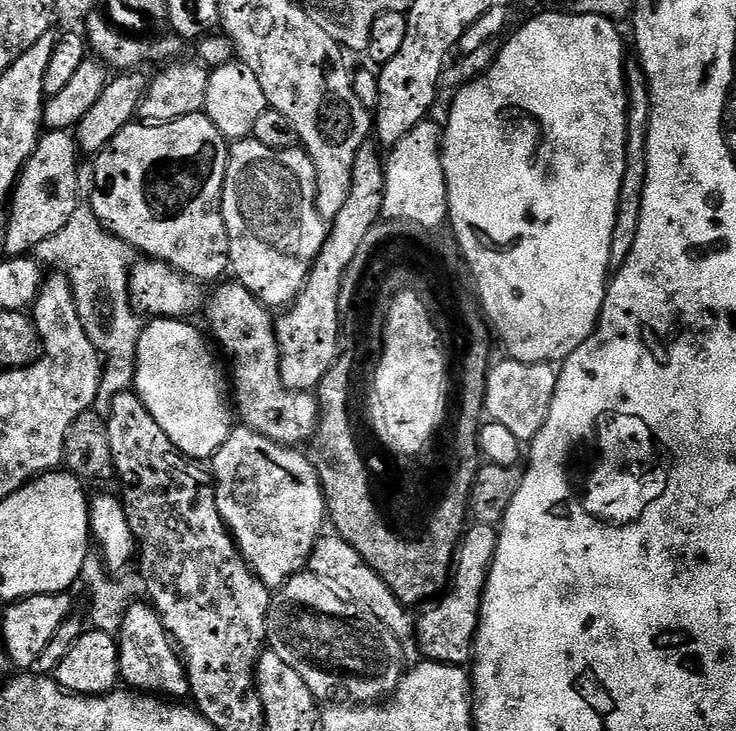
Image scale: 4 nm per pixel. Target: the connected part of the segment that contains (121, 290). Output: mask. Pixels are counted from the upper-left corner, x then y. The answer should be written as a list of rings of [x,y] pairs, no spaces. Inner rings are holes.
[[[77,206],[74,214],[70,214],[70,222],[58,230],[58,234],[50,234],[46,242],[38,242],[34,253],[41,265],[54,264],[57,273],[67,276],[72,293],[76,299],[78,318],[82,318],[82,326],[100,351],[100,359],[104,361],[104,377],[96,395],[96,404],[111,405],[118,394],[129,391],[136,383],[136,342],[137,337],[120,336],[120,332],[110,325],[104,324],[104,312],[99,308],[100,300],[113,300],[112,320],[116,324],[132,324],[138,319],[128,294],[128,277],[134,263],[134,249],[125,242],[107,232],[104,223],[94,214],[90,206]]]

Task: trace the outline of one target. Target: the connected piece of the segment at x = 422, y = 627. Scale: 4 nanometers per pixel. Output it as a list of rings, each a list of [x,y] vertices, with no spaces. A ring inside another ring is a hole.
[[[476,522],[465,531],[458,549],[458,563],[454,568],[452,593],[450,588],[447,594],[429,603],[414,624],[414,640],[420,643],[420,652],[424,655],[421,657],[425,661],[457,666],[473,663],[476,632],[480,629],[480,607],[497,546],[498,532],[493,525]]]

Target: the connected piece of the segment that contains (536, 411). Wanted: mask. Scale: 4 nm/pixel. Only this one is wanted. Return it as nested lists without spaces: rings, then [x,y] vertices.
[[[504,358],[504,361],[493,363],[488,370],[484,410],[487,419],[498,426],[506,426],[514,438],[522,442],[531,442],[546,426],[550,406],[554,402],[557,369],[551,363],[527,364],[521,360]]]

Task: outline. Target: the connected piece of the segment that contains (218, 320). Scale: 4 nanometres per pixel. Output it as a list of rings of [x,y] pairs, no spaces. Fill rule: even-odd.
[[[238,282],[215,285],[216,293],[209,295],[206,300],[206,313],[208,312],[208,328],[211,339],[218,345],[219,351],[232,359],[232,372],[230,368],[230,392],[234,397],[234,408],[242,419],[243,427],[252,428],[258,434],[270,438],[279,444],[300,446],[300,443],[311,441],[316,425],[320,423],[320,405],[317,397],[308,390],[297,390],[288,387],[280,377],[280,342],[278,328],[274,323],[274,316],[260,299],[246,286]]]

